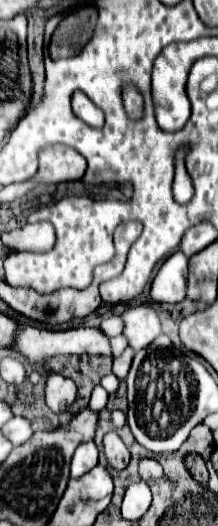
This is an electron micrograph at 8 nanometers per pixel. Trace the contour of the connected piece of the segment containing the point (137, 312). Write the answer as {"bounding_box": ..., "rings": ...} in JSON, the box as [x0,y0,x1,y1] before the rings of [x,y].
{"bounding_box":[121,306,161,350],"rings":[[[135,306],[121,314],[123,320],[123,336],[127,338],[133,350],[145,348],[161,334],[161,322],[153,308],[149,306]]]}

